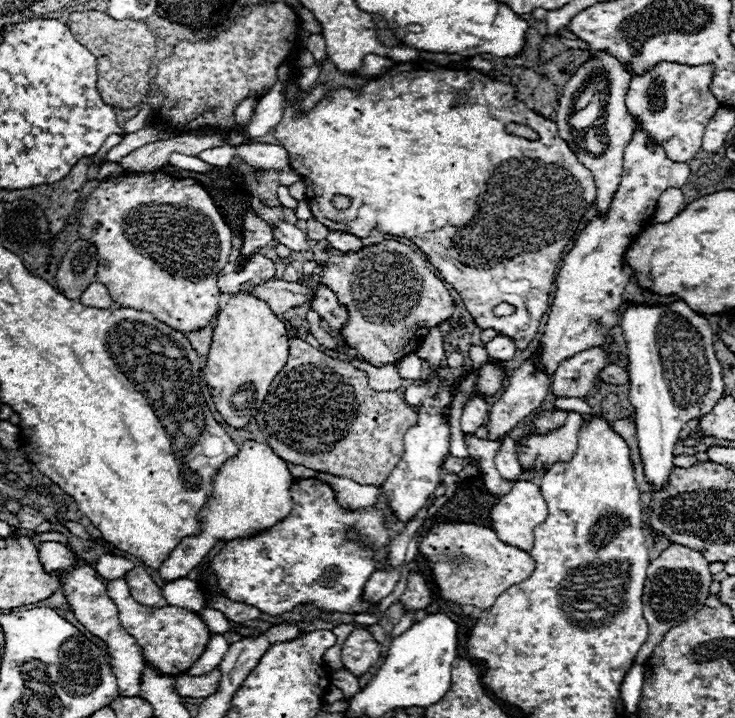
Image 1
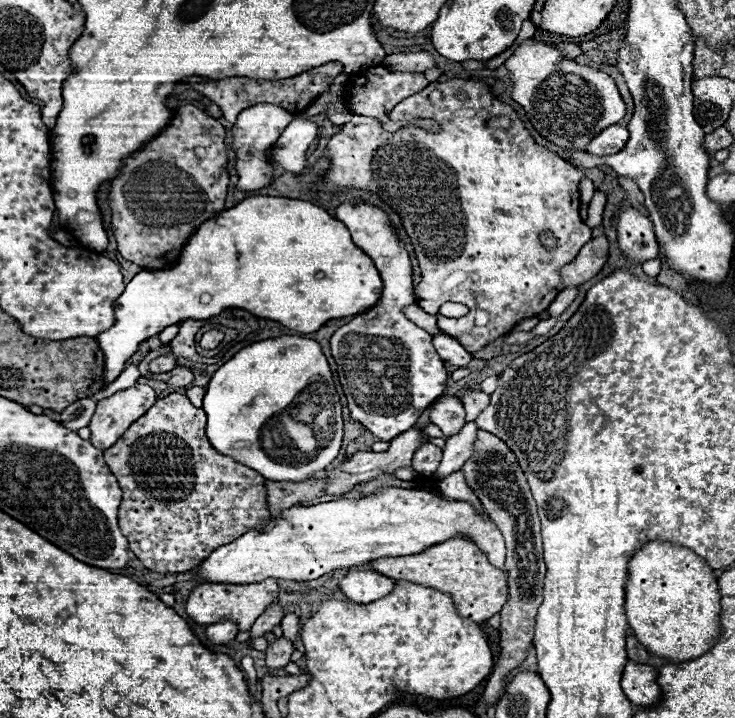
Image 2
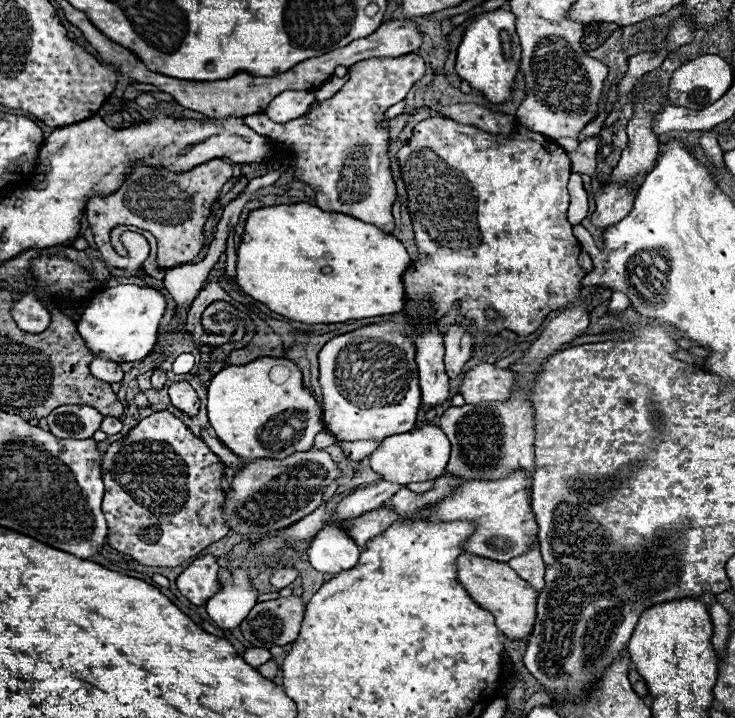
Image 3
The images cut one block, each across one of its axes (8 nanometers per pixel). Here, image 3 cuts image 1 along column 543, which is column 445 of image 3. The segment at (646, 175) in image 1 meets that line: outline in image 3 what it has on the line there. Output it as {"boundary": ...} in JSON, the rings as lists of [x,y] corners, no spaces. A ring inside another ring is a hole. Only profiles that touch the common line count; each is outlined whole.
{"boundary":[[[448,326],[444,344],[446,344],[446,356],[444,356],[446,372],[448,372],[450,380],[458,380],[462,374],[462,366],[472,358],[472,350],[474,350],[476,342],[466,328]]]}

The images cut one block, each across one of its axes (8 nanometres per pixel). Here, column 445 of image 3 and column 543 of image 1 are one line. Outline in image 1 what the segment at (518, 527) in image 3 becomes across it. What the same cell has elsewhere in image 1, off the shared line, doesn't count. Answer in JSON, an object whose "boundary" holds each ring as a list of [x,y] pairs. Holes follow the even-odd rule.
{"boundary":[[[516,482],[508,494],[504,494],[498,504],[490,512],[492,530],[498,534],[498,538],[510,546],[516,546],[520,550],[530,552],[534,546],[532,530],[542,524],[548,516],[548,506],[540,494],[540,488],[534,482]]]}

